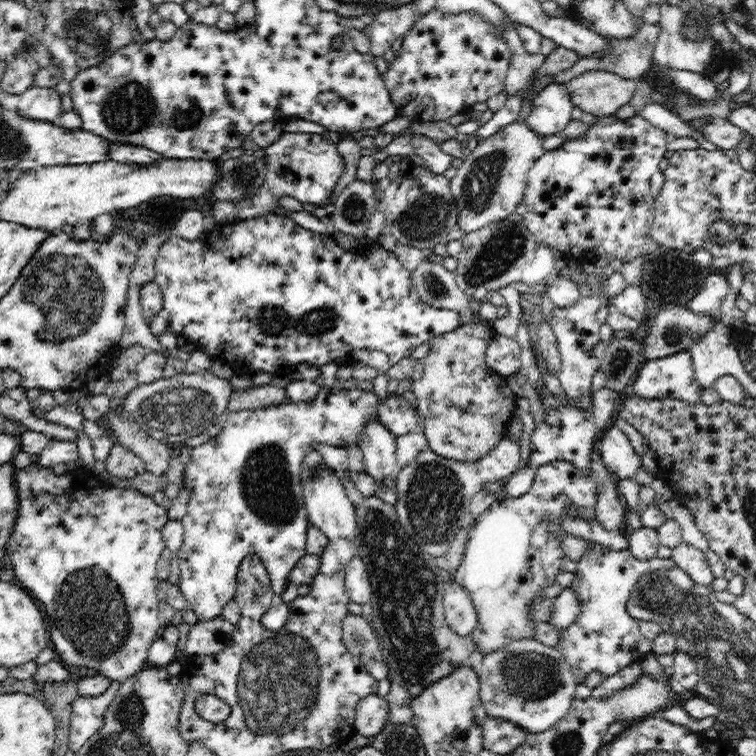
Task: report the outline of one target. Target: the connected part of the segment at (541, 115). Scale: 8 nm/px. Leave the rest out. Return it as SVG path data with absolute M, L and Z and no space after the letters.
M552 81L533 97L531 111L524 123L542 136L562 134L564 127L572 120L570 116L574 110L575 106L572 104L572 97L570 97L568 87L559 81Z

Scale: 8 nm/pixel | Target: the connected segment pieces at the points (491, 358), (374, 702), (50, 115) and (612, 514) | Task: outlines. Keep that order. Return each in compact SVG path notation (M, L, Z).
M494 335L485 350L485 363L498 375L515 374L520 368L520 349L515 338Z
M368 695L358 701L354 715L355 733L372 738L388 722L388 701L379 695Z
M30 86L18 98L15 113L26 120L56 123L64 111L52 88Z
M596 441L593 442L587 467L590 469L591 475L596 478L596 484L599 486L595 520L609 532L625 529L623 500L615 487L616 478L606 470L601 461Z

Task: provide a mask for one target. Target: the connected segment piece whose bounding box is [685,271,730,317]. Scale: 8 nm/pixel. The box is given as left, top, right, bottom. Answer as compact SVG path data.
M717 271L706 276L700 292L685 306L688 311L698 316L716 316L728 294L730 282L724 271Z

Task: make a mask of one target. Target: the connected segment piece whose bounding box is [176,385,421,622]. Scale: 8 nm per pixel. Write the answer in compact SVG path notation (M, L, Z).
M336 385L331 388L323 386L307 401L288 398L267 407L229 412L217 436L196 448L183 447L179 459L184 464L183 476L188 483L190 504L188 514L180 520L184 533L182 546L176 554L180 558L181 570L177 585L183 594L185 608L192 610L200 622L220 617L227 602L233 600L238 565L250 553L260 555L268 569L272 590L281 594L288 583L288 573L306 553L304 535L309 521L303 507L303 487L298 484L298 466L309 447L318 443L334 448L360 447L362 430L370 422L381 424L396 437L414 432L420 424L421 413L409 401L410 396L396 393L380 398L373 391L359 388L339 390Z

